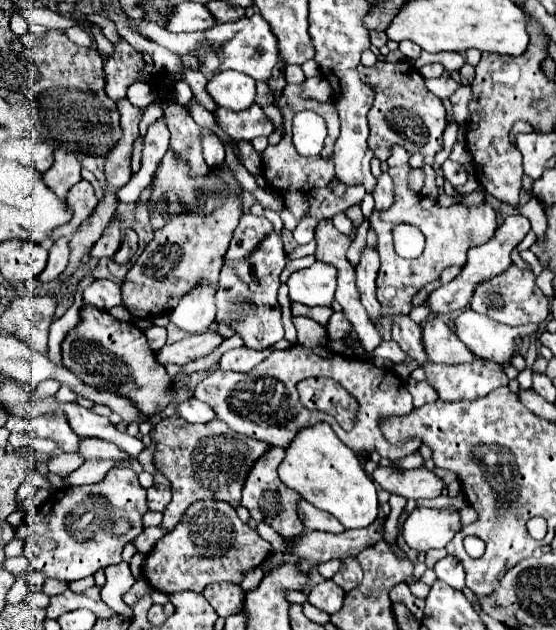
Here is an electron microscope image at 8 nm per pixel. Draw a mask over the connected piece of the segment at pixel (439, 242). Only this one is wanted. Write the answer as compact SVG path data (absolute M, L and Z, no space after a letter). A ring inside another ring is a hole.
M394 147L388 159L388 175L394 181L394 203L386 211L372 213L372 229L378 233L378 253L380 253L380 271L376 277L376 297L382 305L382 315L408 315L412 309L412 297L430 281L438 279L440 273L450 267L466 265L466 253L474 245L484 245L494 237L498 227L496 211L490 203L482 205L452 205L448 209L440 207L436 199L424 197L420 193L412 193L408 189L408 153L402 147ZM396 223L416 225L422 233L426 233L426 247L418 259L402 259L396 255L392 247L392 227Z

